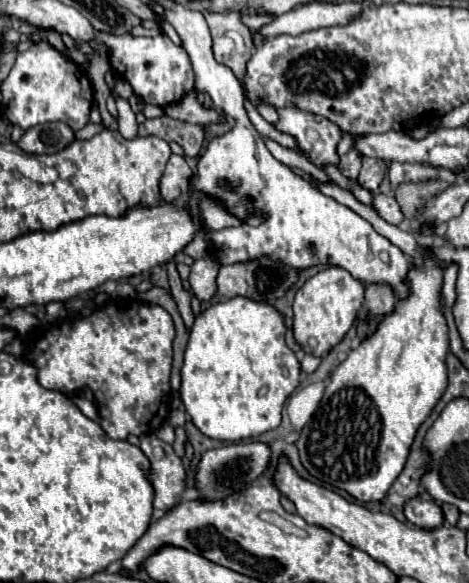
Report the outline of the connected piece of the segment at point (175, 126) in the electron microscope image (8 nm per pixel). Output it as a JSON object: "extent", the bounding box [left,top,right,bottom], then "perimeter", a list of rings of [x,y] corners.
{"extent":[138,114,204,158],"perimeter":[[[164,114],[160,118],[152,118],[152,120],[146,120],[144,124],[140,124],[138,136],[158,136],[166,142],[176,142],[182,146],[184,156],[196,158],[200,154],[202,142],[204,142],[204,126],[174,120]]]}

